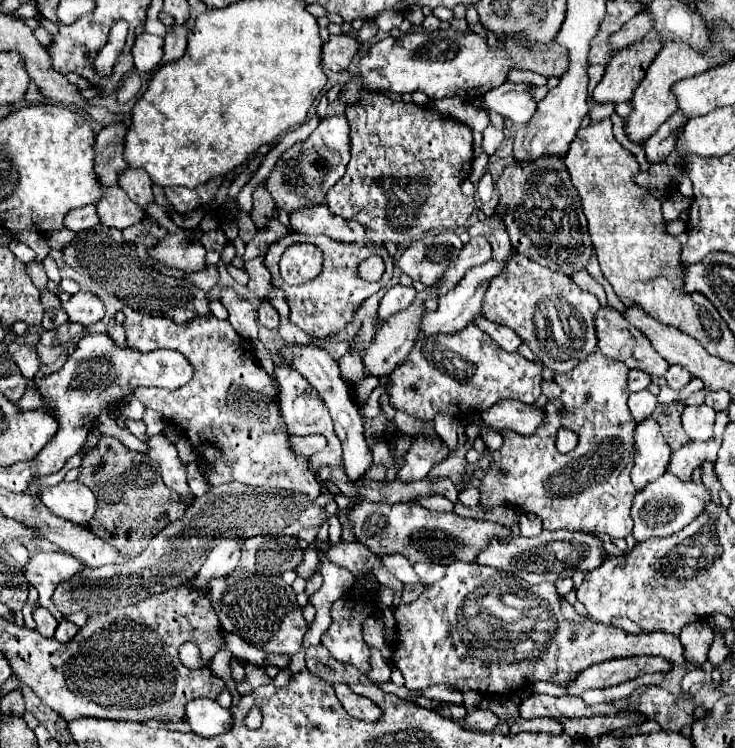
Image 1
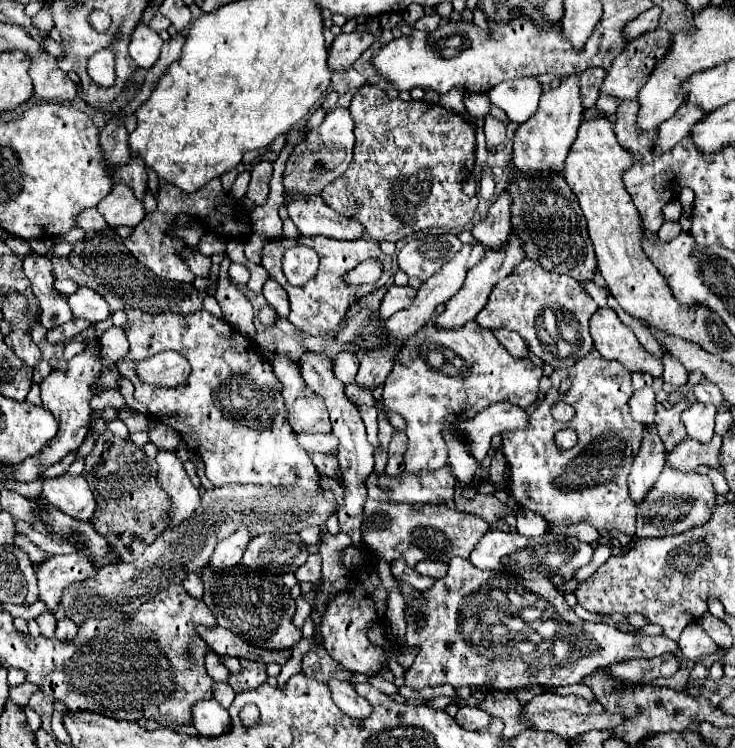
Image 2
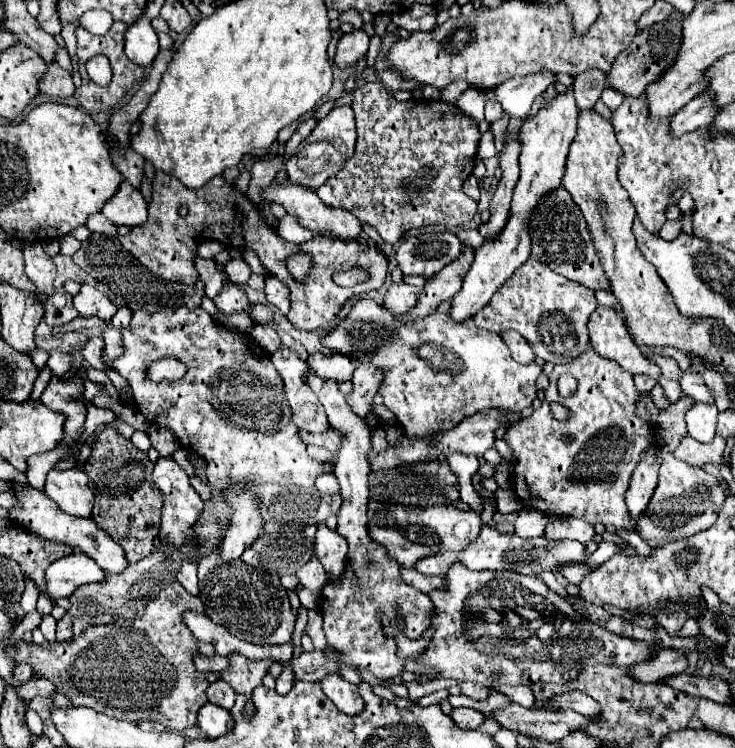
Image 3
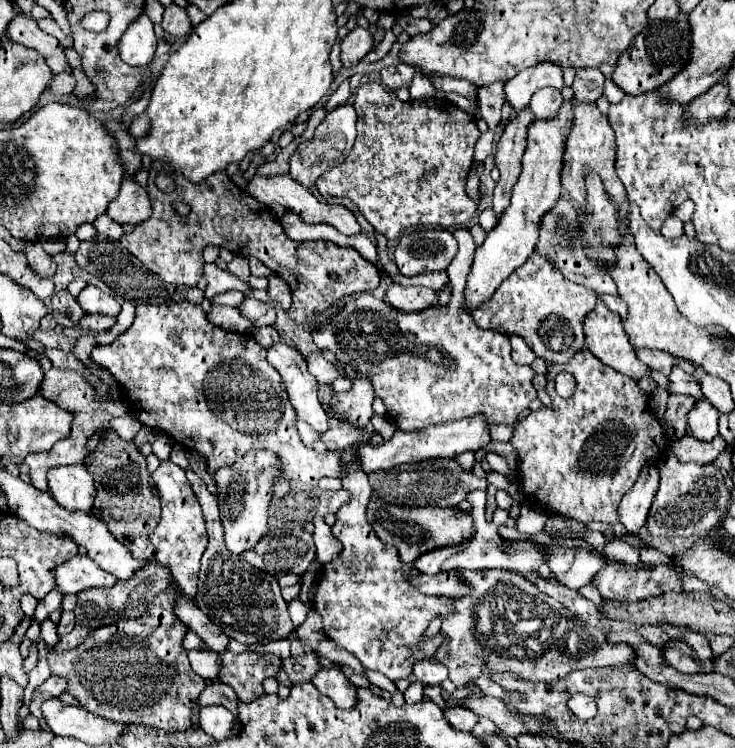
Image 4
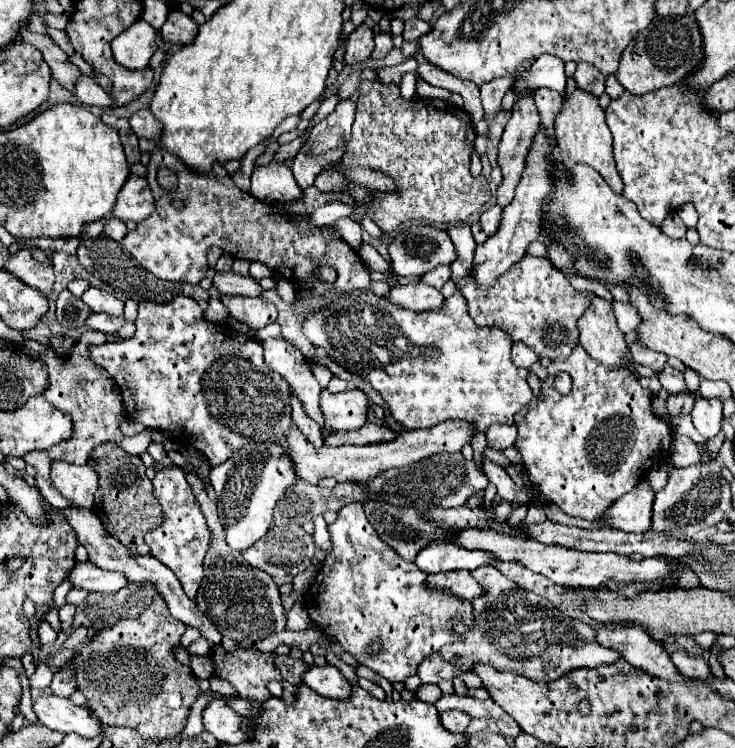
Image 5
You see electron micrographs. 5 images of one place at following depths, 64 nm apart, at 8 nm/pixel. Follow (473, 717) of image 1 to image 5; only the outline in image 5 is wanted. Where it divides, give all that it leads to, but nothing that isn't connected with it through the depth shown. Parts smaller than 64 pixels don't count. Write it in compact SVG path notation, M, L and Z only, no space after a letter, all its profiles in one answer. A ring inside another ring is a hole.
M446 710L446 712L440 712L440 720L444 728L448 728L450 732L466 732L468 724L472 722L472 716L468 716L462 710Z

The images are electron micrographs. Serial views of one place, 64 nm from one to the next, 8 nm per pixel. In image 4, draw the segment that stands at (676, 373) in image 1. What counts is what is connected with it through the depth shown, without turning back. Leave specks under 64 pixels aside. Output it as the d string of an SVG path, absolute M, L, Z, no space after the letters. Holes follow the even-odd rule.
M636 350L636 356L648 364L652 370L658 370L666 376L670 376L672 368L676 366L676 358L670 356L668 352L660 352L660 350Z

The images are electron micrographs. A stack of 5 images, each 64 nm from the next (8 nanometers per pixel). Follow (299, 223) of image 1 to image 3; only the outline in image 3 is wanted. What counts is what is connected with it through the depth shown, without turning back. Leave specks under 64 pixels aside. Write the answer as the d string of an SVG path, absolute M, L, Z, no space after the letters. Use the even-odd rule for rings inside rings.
M270 184L268 186L268 192L264 192L262 196L264 200L270 200L270 202L278 202L286 208L286 212L290 216L294 216L300 226L304 226L306 230L312 230L312 232L326 232L326 234L332 234L332 236L342 236L342 238L358 238L360 232L362 232L362 224L360 220L356 220L350 212L344 212L340 208L330 208L328 204L324 204L316 192L308 192L300 186L294 186L294 184L282 184L282 186L274 186Z

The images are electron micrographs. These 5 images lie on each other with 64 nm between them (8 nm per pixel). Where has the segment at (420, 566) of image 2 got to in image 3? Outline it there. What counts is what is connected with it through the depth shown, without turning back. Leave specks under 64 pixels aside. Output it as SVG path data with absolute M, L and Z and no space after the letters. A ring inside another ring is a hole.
M484 524L480 536L460 554L444 554L444 556L428 556L424 560L416 562L416 570L422 574L434 574L444 576L452 562L460 560L472 570L512 570L524 576L540 576L542 572L558 572L558 566L564 564L582 564L586 558L586 546L576 540L550 540L546 536L542 538L520 538L516 534L504 534L498 532L494 526Z

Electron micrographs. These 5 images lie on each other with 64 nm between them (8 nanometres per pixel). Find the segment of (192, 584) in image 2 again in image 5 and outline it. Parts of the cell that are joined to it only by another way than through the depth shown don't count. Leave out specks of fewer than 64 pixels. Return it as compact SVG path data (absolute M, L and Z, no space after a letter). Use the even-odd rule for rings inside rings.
M166 466L154 476L154 496L164 510L164 522L160 528L146 534L146 544L150 546L150 554L156 556L162 564L168 564L176 578L180 580L184 592L196 598L196 590L202 580L202 560L210 546L210 530L200 512L200 504L192 494L192 488L186 482L186 474L178 466Z

